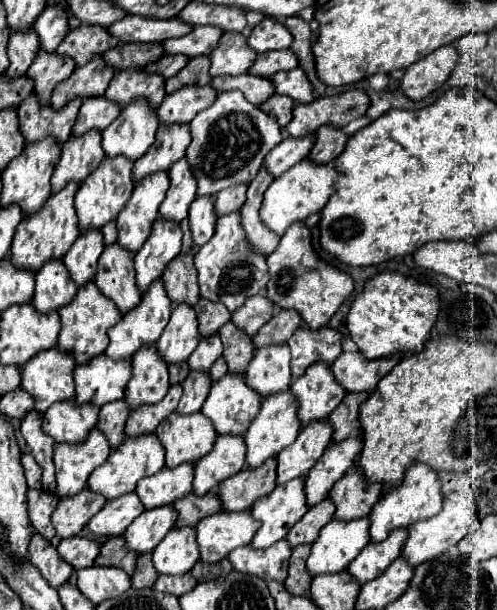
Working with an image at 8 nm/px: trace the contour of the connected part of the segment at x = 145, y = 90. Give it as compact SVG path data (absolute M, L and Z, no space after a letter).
M128 69L126 73L116 73L106 89L104 97L114 101L120 109L130 105L134 99L146 99L154 109L166 97L162 77L146 77L140 69Z

